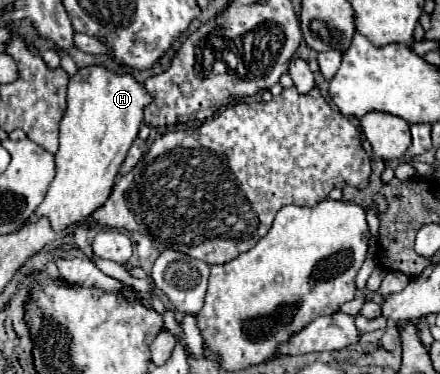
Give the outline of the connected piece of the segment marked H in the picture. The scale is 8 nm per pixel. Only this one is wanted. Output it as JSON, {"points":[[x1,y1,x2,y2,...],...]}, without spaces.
{"points":[[101,65,83,67,77,71,75,77,69,79,69,91,67,91,67,111,59,123,59,151,55,153,55,179,49,185,49,191,43,199,43,203,33,213,33,221,47,217,51,223,51,229,65,231,71,225,85,223,95,209,103,207,115,177,119,173,121,163,125,161,125,155,131,147,131,143,137,139,139,125,143,123,143,107,151,103,151,97,147,95,145,87,137,83,131,75,117,75,107,71]]}

